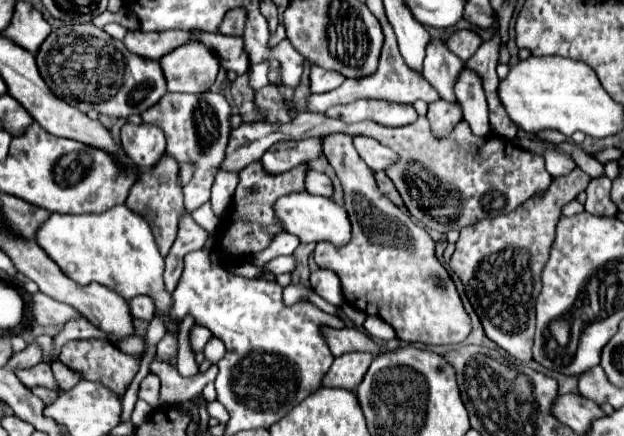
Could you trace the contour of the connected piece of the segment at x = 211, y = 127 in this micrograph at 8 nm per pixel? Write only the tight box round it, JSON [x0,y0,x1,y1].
[142,93,232,211]

